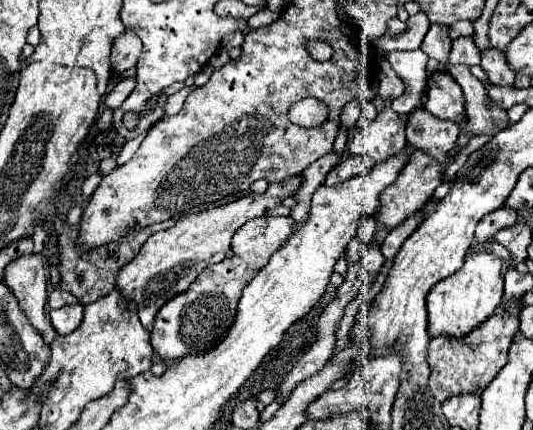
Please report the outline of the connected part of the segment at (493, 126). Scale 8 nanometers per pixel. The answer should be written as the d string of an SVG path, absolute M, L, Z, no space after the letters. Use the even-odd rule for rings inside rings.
M449 64L449 74L459 82L465 94L465 108L467 108L467 134L483 136L483 134L497 134L509 126L507 112L499 106L495 106L483 84L467 70L467 66L451 66Z

